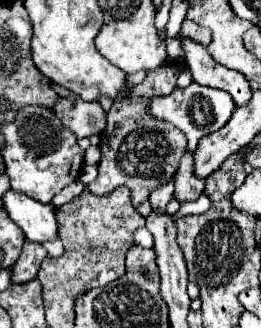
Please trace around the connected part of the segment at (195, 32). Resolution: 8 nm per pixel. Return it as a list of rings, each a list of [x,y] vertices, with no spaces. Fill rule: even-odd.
[[[185,19],[179,37],[183,37],[183,39],[191,39],[191,41],[201,43],[201,45],[209,45],[209,37],[211,37],[211,33],[209,33],[209,29],[205,29],[205,27],[201,27],[201,25],[197,25],[197,23]]]

